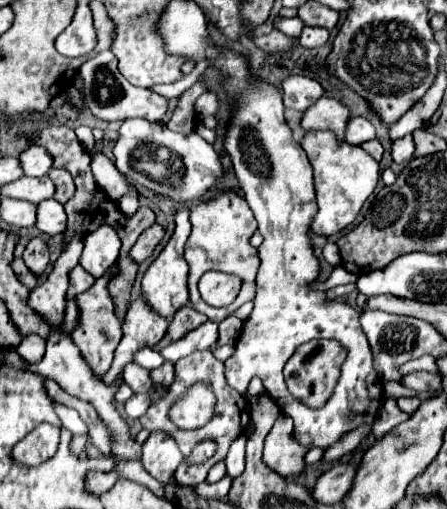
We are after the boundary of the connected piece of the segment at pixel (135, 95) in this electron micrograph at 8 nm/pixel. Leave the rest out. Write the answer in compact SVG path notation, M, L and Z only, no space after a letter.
M103 51L97 57L89 59L79 75L85 81L85 91L83 91L83 101L91 109L91 113L103 121L123 121L129 117L141 117L151 123L161 121L167 115L169 101L163 95L157 95L153 89L143 89L135 87L129 81L123 79L123 75L117 69L117 57L111 51Z

